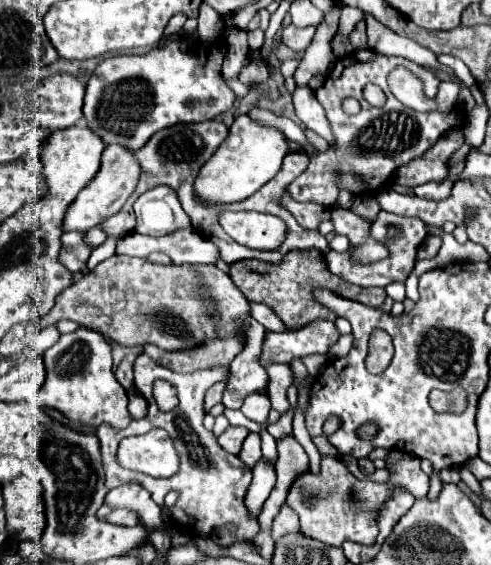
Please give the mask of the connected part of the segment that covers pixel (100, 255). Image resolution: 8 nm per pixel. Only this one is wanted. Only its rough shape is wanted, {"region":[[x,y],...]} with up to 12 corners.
{"region":[[117,239],[105,241],[93,249],[87,267],[93,269],[107,257],[115,255]]}

